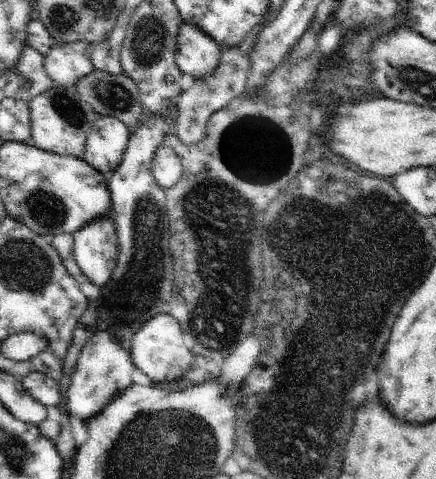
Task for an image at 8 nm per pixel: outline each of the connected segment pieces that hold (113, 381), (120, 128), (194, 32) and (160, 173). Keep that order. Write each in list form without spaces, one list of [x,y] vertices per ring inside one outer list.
[[[97,331],[80,351],[74,374],[66,394],[66,410],[69,416],[76,416],[84,423],[102,412],[112,400],[132,385],[133,365],[128,348],[112,332]]]
[[[100,117],[91,126],[82,159],[101,173],[116,170],[131,134],[132,130],[117,118]]]
[[[180,24],[175,62],[183,74],[199,79],[212,76],[220,62],[221,51],[220,44],[196,28],[196,24]]]
[[[162,143],[154,153],[152,172],[161,188],[167,190],[178,184],[182,178],[184,174],[183,160],[172,147]]]

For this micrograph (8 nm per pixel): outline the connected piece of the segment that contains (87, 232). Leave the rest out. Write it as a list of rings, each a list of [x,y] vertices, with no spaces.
[[[113,216],[92,220],[74,233],[74,258],[92,284],[104,288],[118,264],[118,236]]]

